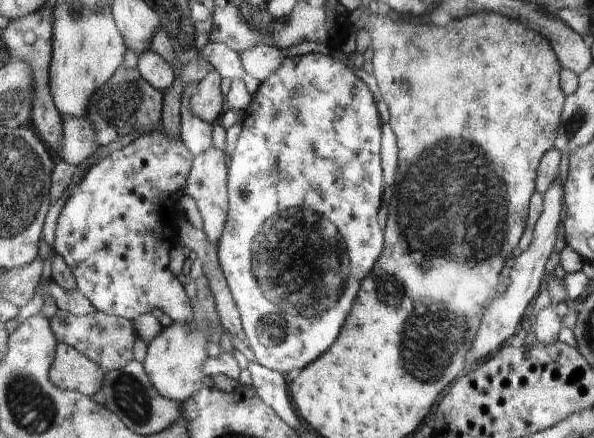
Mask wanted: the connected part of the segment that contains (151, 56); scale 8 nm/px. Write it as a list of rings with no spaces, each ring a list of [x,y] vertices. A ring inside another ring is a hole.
[[[145,50],[138,57],[140,73],[157,89],[167,89],[176,79],[176,74],[169,61],[153,50]]]

